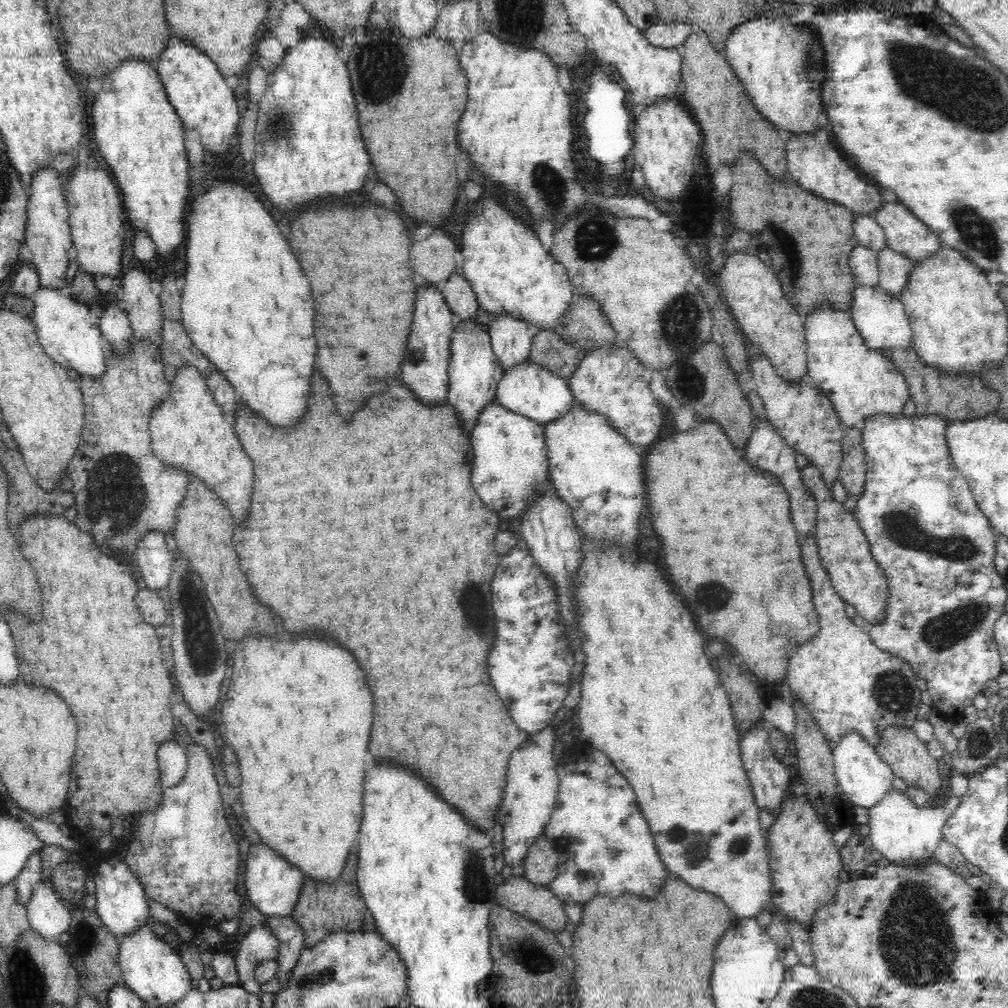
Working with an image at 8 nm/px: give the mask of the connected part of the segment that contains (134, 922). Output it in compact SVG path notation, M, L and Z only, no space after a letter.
M116 859L107 866L106 863L102 863L102 860L98 860L92 876L96 885L95 913L116 938L120 938L150 918L145 890L139 883L139 879L130 871L128 864Z

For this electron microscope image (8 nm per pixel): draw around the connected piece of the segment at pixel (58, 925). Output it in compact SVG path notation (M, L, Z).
M41 879L36 884L26 907L29 926L40 935L54 939L70 930L71 912L50 882Z

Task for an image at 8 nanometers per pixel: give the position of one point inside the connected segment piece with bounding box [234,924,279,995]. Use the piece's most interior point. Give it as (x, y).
(258, 944)

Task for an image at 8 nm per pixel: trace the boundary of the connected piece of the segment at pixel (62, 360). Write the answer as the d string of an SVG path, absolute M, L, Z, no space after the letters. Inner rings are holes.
M42 285L33 292L34 312L31 321L35 324L35 332L40 345L48 356L66 370L74 370L81 375L98 375L104 372L105 343L99 327L93 327L86 320L89 305L76 300L69 289L58 289L50 285Z

